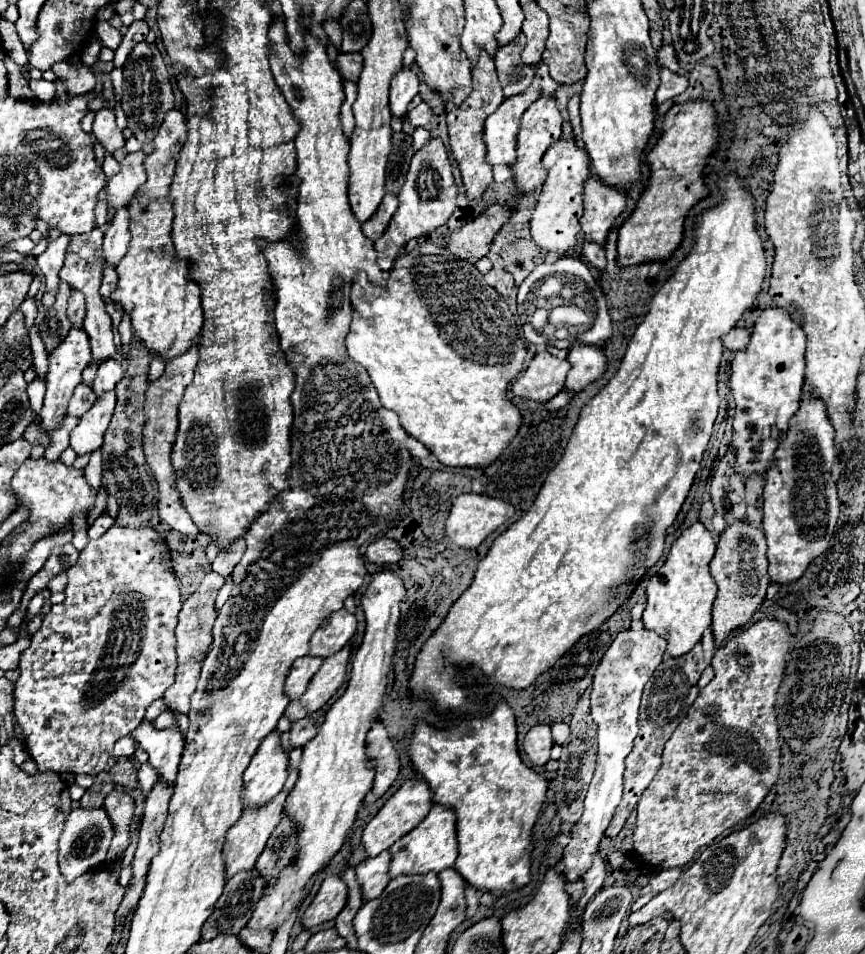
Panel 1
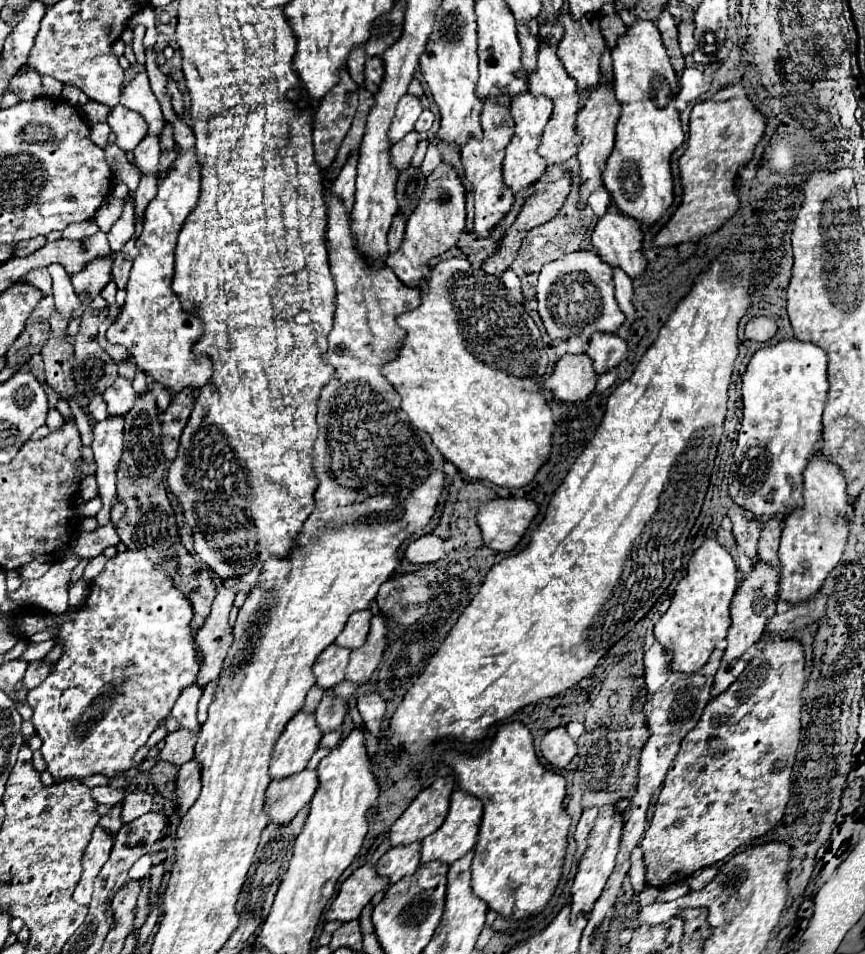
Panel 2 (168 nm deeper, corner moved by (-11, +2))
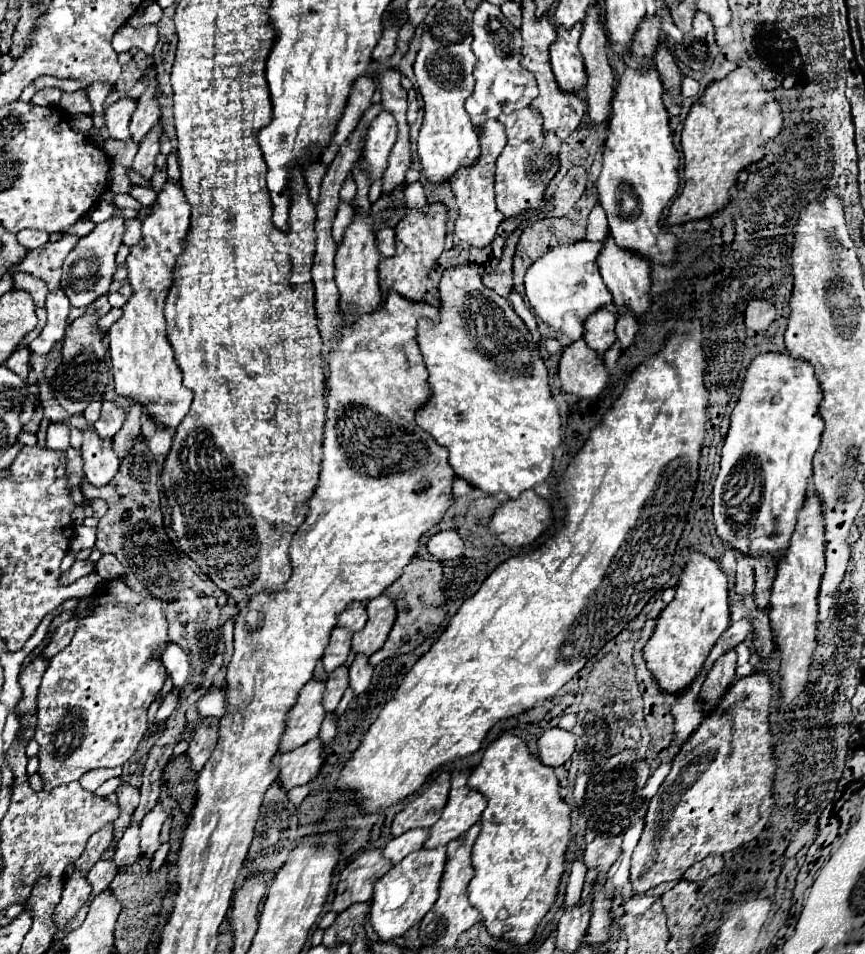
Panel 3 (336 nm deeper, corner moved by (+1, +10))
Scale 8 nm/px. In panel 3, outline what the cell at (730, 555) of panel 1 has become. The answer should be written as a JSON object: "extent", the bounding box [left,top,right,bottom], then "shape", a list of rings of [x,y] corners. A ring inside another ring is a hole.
{"extent":[701,649,737,713],"shape":[[[729,649],[713,663],[711,671],[707,673],[707,679],[703,681],[703,687],[701,687],[705,713],[709,713],[717,705],[717,701],[723,697],[723,693],[735,679],[735,667],[737,667],[735,661],[737,661],[737,653],[735,649]]]}

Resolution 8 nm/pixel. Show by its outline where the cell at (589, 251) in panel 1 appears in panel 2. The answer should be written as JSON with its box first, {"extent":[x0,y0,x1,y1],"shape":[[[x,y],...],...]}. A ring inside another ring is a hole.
{"extent":[613,269,635,327],"shape":[[[615,269],[613,279],[615,279],[615,289],[617,289],[617,303],[625,311],[625,317],[627,317],[625,325],[629,327],[635,321],[635,309],[633,309],[633,303],[631,303],[633,285],[631,285],[631,279],[621,269]]]}

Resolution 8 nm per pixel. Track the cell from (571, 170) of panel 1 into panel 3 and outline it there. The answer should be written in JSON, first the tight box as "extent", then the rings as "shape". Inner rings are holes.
{"extent":[579,5,615,127],"shape":[[[595,5],[593,9],[589,9],[585,21],[583,21],[583,35],[579,41],[579,51],[583,55],[585,61],[585,71],[587,71],[587,85],[585,85],[585,95],[587,95],[587,115],[589,115],[589,127],[595,127],[599,123],[605,123],[607,119],[607,109],[611,105],[611,97],[613,97],[613,83],[615,83],[615,73],[613,67],[607,61],[605,55],[605,45],[607,45],[607,37],[605,37],[605,29],[601,27],[601,13],[603,9],[599,5]]]}

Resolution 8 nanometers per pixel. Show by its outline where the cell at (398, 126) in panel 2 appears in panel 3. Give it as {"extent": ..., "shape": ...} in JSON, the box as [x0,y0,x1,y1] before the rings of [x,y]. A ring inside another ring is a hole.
{"extent":[365,111,397,179],"shape":[[[381,111],[369,125],[365,141],[365,169],[371,179],[379,179],[385,173],[387,157],[397,139],[397,123],[389,111]]]}

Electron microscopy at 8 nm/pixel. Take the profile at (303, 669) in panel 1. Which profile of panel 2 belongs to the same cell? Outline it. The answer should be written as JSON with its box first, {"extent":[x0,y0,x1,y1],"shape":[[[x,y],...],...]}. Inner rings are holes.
{"extent":[315,645,349,687],"shape":[[[329,645],[317,659],[315,663],[315,677],[317,677],[317,685],[319,687],[335,687],[337,683],[341,683],[345,679],[345,669],[349,663],[349,649],[339,647],[339,645]]]}

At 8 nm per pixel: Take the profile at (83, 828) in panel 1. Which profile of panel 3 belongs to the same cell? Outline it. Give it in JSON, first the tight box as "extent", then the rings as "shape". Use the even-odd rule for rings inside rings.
{"extent":[55,867,91,929],"shape":[[[75,867],[73,873],[65,881],[65,887],[61,893],[61,903],[55,909],[57,929],[61,929],[77,913],[77,909],[87,901],[89,893],[91,893],[91,883],[87,881],[85,873]]]}

